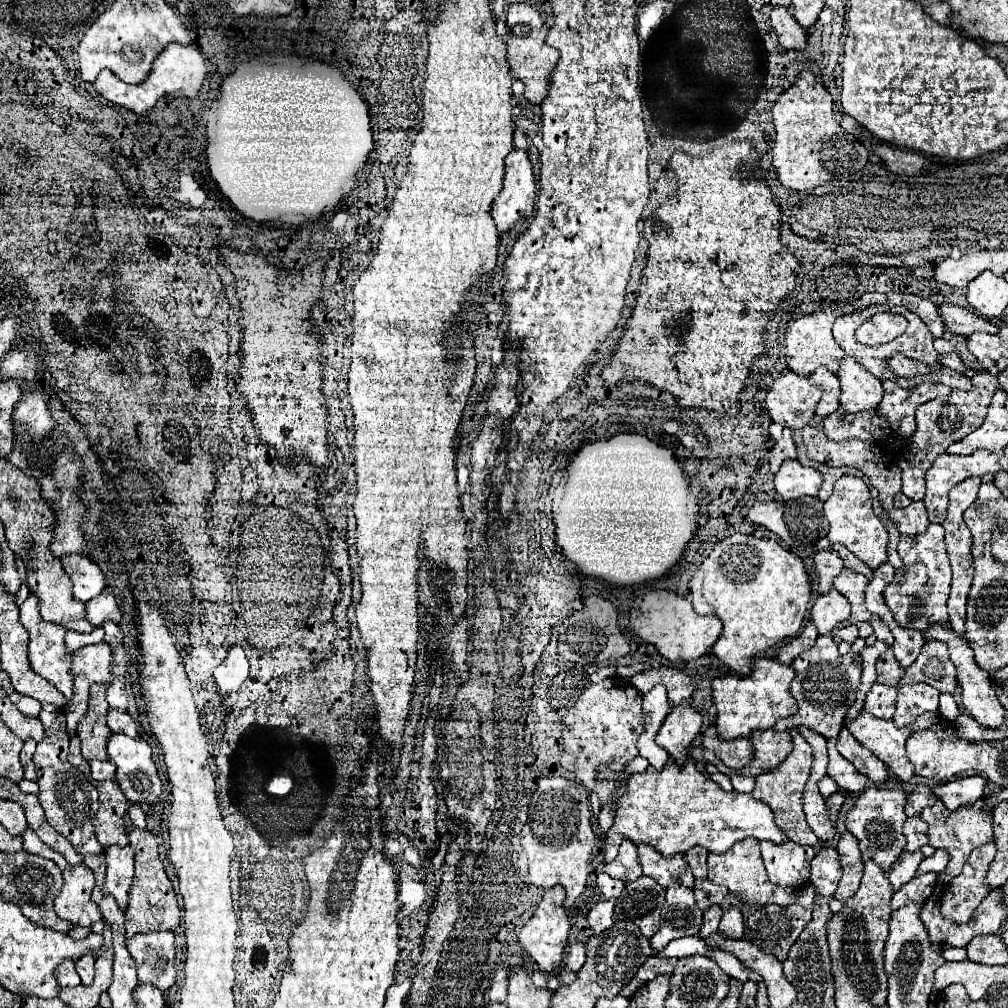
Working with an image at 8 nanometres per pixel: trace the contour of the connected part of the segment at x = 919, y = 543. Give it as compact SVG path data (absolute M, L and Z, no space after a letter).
M930 523L928 529L916 537L900 537L898 555L902 561L912 561L896 571L892 583L884 589L884 603L894 615L894 621L904 629L916 629L928 639L928 629L936 623L948 625L946 599L950 593L950 561L944 545L944 527Z

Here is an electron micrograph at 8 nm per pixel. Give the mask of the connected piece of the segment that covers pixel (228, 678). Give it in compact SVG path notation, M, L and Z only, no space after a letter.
M232 645L226 657L220 657L220 665L212 669L212 679L220 691L220 695L234 695L234 701L238 697L238 691L242 683L250 675L250 661L242 649L242 645Z

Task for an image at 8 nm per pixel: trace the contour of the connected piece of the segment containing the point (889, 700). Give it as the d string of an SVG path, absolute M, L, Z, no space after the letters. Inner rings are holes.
M874 683L872 689L866 693L864 709L880 719L892 719L896 709L896 687L886 687L882 683Z

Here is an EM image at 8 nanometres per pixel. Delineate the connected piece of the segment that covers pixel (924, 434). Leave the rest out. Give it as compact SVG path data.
M980 371L972 377L972 385L974 385L972 391L952 391L950 395L922 403L916 409L918 429L912 435L908 449L900 451L900 457L898 457L898 463L902 469L902 493L908 499L920 501L924 497L924 475L934 463L934 459L940 453L944 453L952 443L964 439L968 433L972 433L984 423L990 399L998 389L998 377L990 375L988 371Z

